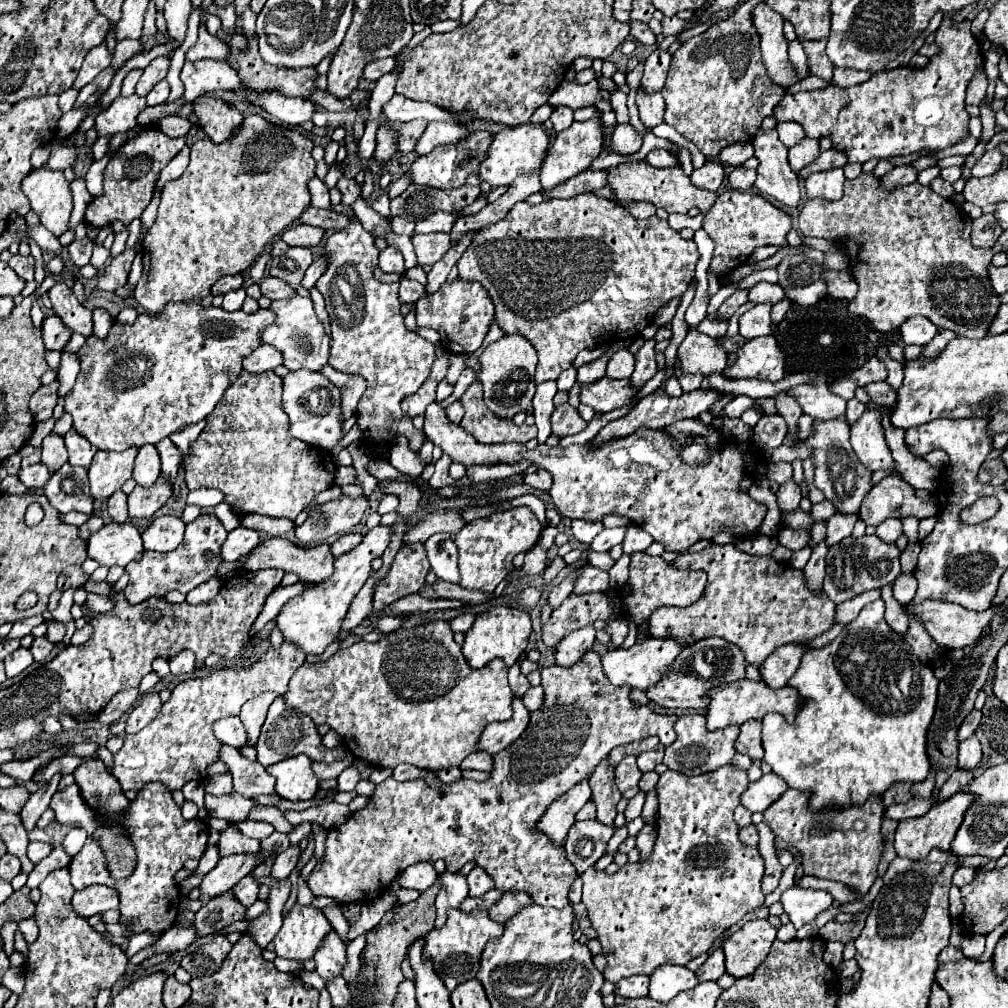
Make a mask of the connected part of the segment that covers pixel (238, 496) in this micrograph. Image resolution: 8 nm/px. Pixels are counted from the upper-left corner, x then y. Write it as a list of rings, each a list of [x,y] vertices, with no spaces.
[[[243,370],[235,384],[227,388],[223,400],[207,416],[207,426],[191,446],[191,458],[187,462],[185,480],[189,490],[195,488],[217,488],[225,494],[225,502],[239,514],[263,514],[271,518],[295,520],[297,514],[313,502],[313,498],[331,488],[335,480],[335,464],[327,450],[305,444],[289,434],[289,416],[281,406],[283,380],[273,372],[251,374]]]

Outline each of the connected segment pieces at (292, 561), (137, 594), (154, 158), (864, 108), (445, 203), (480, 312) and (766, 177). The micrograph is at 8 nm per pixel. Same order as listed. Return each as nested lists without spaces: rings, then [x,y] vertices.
[[[271,538],[253,550],[249,562],[245,564],[245,570],[261,568],[281,568],[285,572],[295,572],[307,584],[319,584],[335,572],[335,558],[329,544],[299,548],[289,540]]]
[[[201,514],[199,518],[195,518],[193,522],[187,524],[185,538],[177,546],[177,550],[165,552],[165,554],[143,550],[139,560],[133,560],[131,564],[125,566],[125,570],[131,576],[129,584],[125,586],[127,600],[131,604],[139,604],[151,596],[165,596],[169,590],[179,590],[179,592],[187,594],[189,590],[193,590],[195,586],[199,586],[201,582],[207,582],[211,578],[227,582],[229,578],[243,574],[245,570],[231,570],[227,576],[219,576],[219,566],[223,564],[221,546],[225,542],[225,538],[227,538],[227,530],[221,524],[221,520],[215,514]]]
[[[145,126],[139,130],[139,136],[127,140],[109,160],[105,172],[103,172],[103,195],[94,197],[88,205],[84,220],[88,225],[102,228],[121,221],[128,226],[132,220],[139,218],[143,208],[149,204],[153,196],[153,188],[159,180],[159,172],[165,168],[165,164],[185,146],[185,136],[171,138],[163,134],[155,126]]]
[[[949,12],[943,16],[943,22],[935,32],[935,44],[939,46],[939,54],[929,58],[925,68],[901,66],[873,74],[869,80],[851,88],[839,88],[831,84],[823,90],[785,94],[783,100],[773,110],[775,118],[779,122],[783,120],[799,122],[809,138],[815,140],[823,136],[831,138],[833,148],[841,148],[843,152],[847,152],[849,162],[861,162],[861,164],[871,158],[891,158],[891,152],[903,152],[903,156],[907,156],[925,148],[941,150],[959,144],[963,138],[969,136],[969,114],[965,110],[965,92],[977,68],[983,66],[983,52],[981,46],[977,44],[975,34],[971,32],[971,22],[967,20],[955,22],[953,20],[955,14],[957,12]]]
[[[469,176],[467,184],[455,190],[439,190],[431,186],[411,184],[403,194],[391,200],[391,216],[405,220],[425,220],[433,212],[451,212],[469,206],[479,196],[479,176]]]
[[[455,280],[443,284],[443,288],[431,296],[423,296],[415,308],[417,326],[433,328],[441,334],[441,344],[449,354],[471,354],[475,352],[489,332],[493,322],[493,304],[483,286],[477,282]]]
[[[757,132],[753,138],[755,158],[759,160],[755,188],[759,194],[769,194],[785,206],[795,208],[799,204],[797,174],[787,162],[787,148],[779,142],[777,132]]]

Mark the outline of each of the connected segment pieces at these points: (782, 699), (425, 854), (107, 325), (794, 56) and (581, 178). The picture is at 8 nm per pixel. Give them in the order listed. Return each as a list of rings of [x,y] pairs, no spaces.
[[[735,680],[729,684],[719,684],[715,688],[711,688],[709,692],[711,696],[711,704],[707,708],[707,728],[709,730],[719,730],[719,728],[727,728],[729,724],[743,724],[751,718],[765,718],[765,714],[769,712],[779,712],[785,716],[787,722],[795,720],[795,714],[799,712],[799,706],[805,702],[797,688],[787,686],[781,690],[773,690],[769,688],[763,680],[755,682],[755,680]]]
[[[587,652],[575,668],[551,666],[541,670],[541,686],[545,688],[545,704],[541,710],[531,712],[527,732],[515,740],[507,752],[499,752],[493,760],[491,778],[487,782],[459,780],[445,784],[443,794],[431,790],[423,780],[397,782],[387,778],[377,784],[369,804],[351,814],[349,820],[329,832],[325,842],[323,864],[315,866],[307,886],[315,896],[331,896],[347,904],[353,900],[373,900],[387,892],[393,878],[397,878],[407,866],[417,862],[445,860],[447,872],[459,872],[467,862],[483,868],[495,882],[495,888],[503,892],[527,892],[535,904],[563,908],[569,904],[569,888],[577,878],[575,866],[565,858],[563,848],[555,848],[547,836],[535,830],[535,822],[551,802],[563,796],[575,784],[587,780],[599,762],[619,744],[643,740],[647,736],[659,736],[663,746],[671,746],[677,738],[673,726],[675,714],[657,714],[647,704],[635,706],[631,700],[631,686],[613,686],[603,672],[597,652]]]
[[[93,308],[91,312],[93,312],[93,334],[97,338],[101,338],[101,340],[107,340],[107,334],[109,334],[109,330],[113,326],[111,314],[107,310],[103,310],[103,308]]]
[[[795,38],[795,40],[789,44],[789,56],[791,56],[791,62],[799,68],[799,72],[803,72],[801,78],[807,78],[807,76],[809,76],[807,58],[805,58],[805,52],[803,52],[803,46],[801,46],[799,38]]]
[[[587,170],[581,172],[579,176],[567,180],[567,184],[559,184],[555,192],[543,192],[547,198],[573,198],[583,192],[593,192],[599,188],[607,188],[607,176],[611,170]]]

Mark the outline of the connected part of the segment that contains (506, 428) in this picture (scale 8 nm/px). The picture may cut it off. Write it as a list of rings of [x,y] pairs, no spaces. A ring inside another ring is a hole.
[[[473,382],[467,388],[467,392],[461,396],[461,404],[465,408],[461,426],[483,444],[499,444],[499,442],[525,444],[537,436],[537,428],[529,428],[525,424],[515,426],[511,420],[499,420],[493,412],[487,412],[479,382]]]

